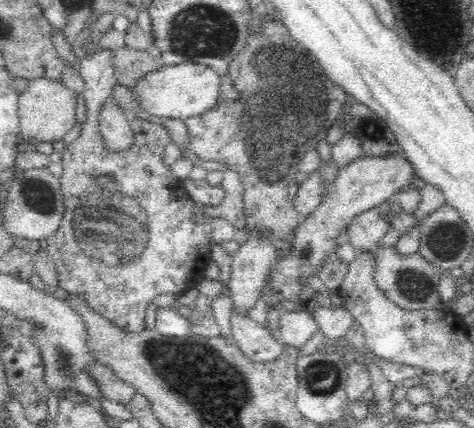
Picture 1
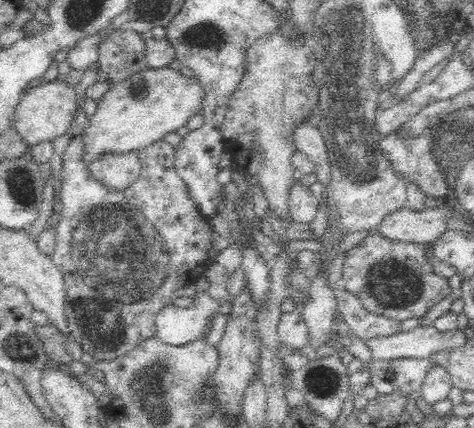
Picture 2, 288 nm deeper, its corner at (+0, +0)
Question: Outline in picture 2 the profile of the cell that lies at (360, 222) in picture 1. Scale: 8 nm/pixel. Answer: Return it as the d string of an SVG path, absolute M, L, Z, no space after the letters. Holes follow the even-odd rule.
M446 206L428 208L426 212L412 212L410 208L404 208L396 214L386 216L378 226L378 236L390 240L390 242L404 242L404 244L418 244L418 246L430 246L436 238L448 230L446 218L452 212Z

